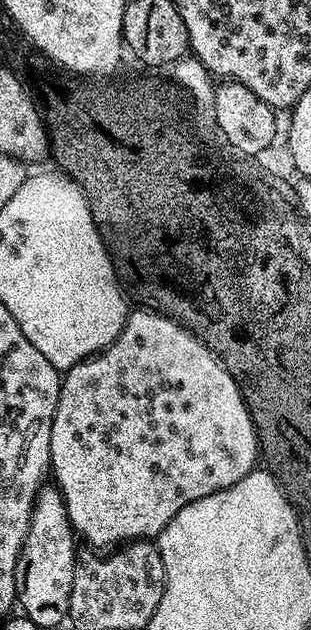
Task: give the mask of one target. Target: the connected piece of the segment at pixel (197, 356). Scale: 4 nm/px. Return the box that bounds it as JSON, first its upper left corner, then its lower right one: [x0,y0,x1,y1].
[48,307,258,535]

